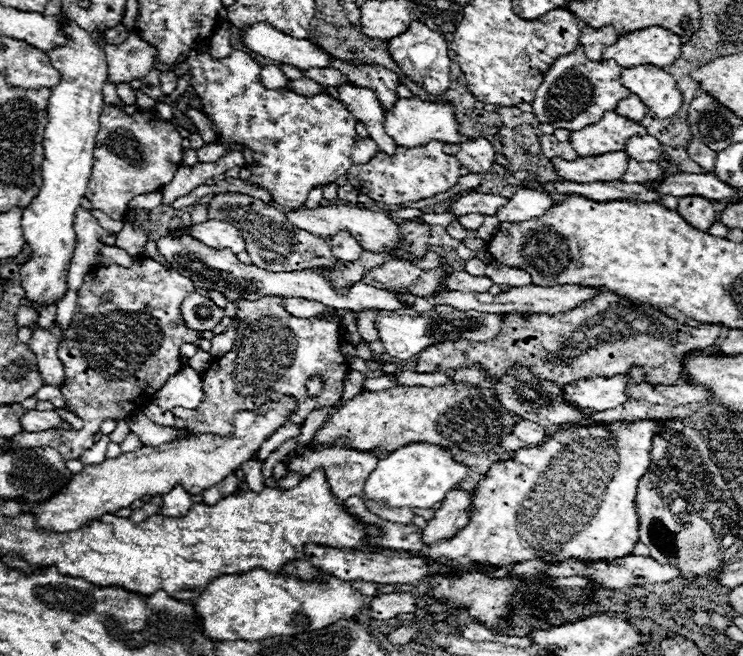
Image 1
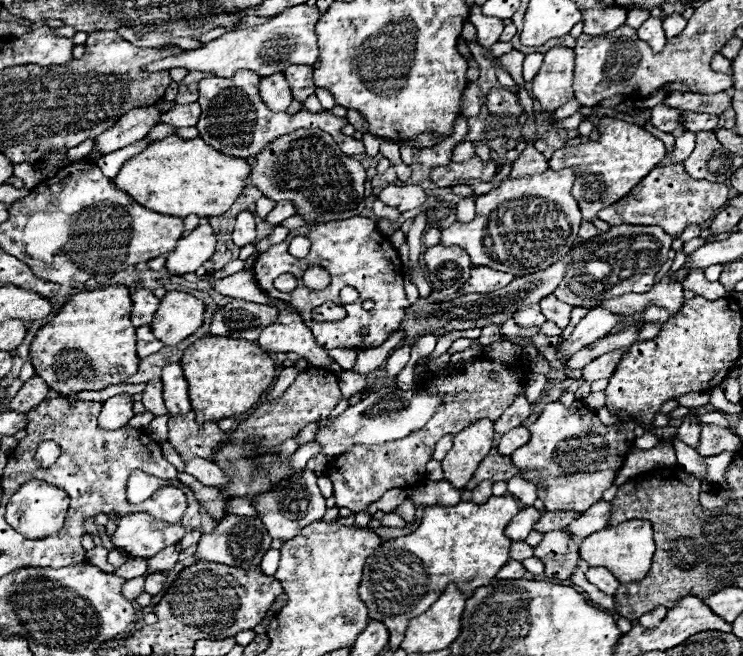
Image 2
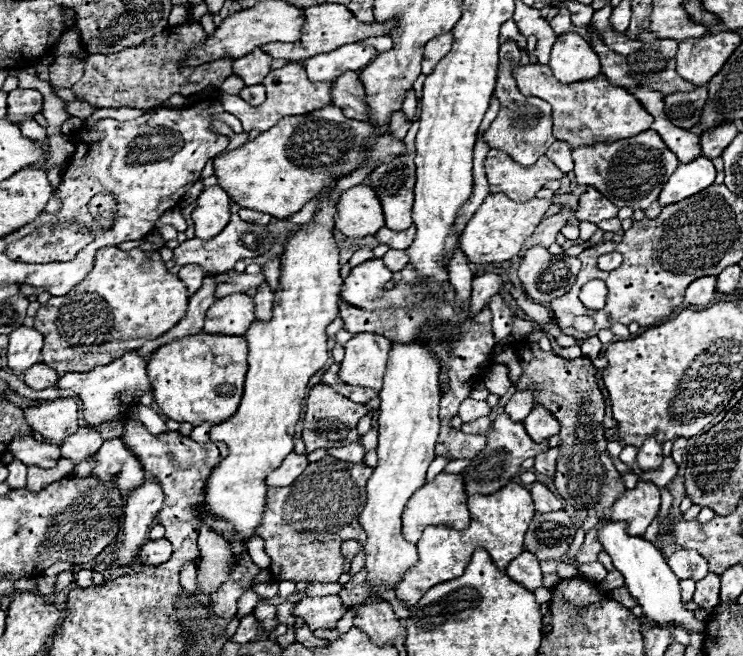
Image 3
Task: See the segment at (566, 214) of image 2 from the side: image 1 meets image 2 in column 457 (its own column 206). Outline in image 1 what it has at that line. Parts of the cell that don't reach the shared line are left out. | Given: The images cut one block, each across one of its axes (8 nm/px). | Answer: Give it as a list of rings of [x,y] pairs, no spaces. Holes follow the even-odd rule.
[[[208,220],[204,224],[196,224],[188,230],[188,234],[214,250],[230,248],[234,254],[244,250],[244,238],[240,236],[240,232],[232,224],[222,220]]]

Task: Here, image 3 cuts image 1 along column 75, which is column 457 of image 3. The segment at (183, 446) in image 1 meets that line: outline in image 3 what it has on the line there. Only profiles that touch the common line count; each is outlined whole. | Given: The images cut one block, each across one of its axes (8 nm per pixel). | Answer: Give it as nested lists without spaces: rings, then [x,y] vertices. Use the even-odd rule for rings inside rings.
[[[438,474],[432,482],[424,484],[414,496],[412,500],[408,500],[408,506],[404,510],[404,516],[402,516],[402,536],[416,544],[422,530],[426,526],[448,526],[448,528],[454,528],[454,530],[464,530],[468,528],[470,524],[470,512],[466,508],[466,492],[464,492],[464,482],[462,482],[462,476],[460,474]]]

